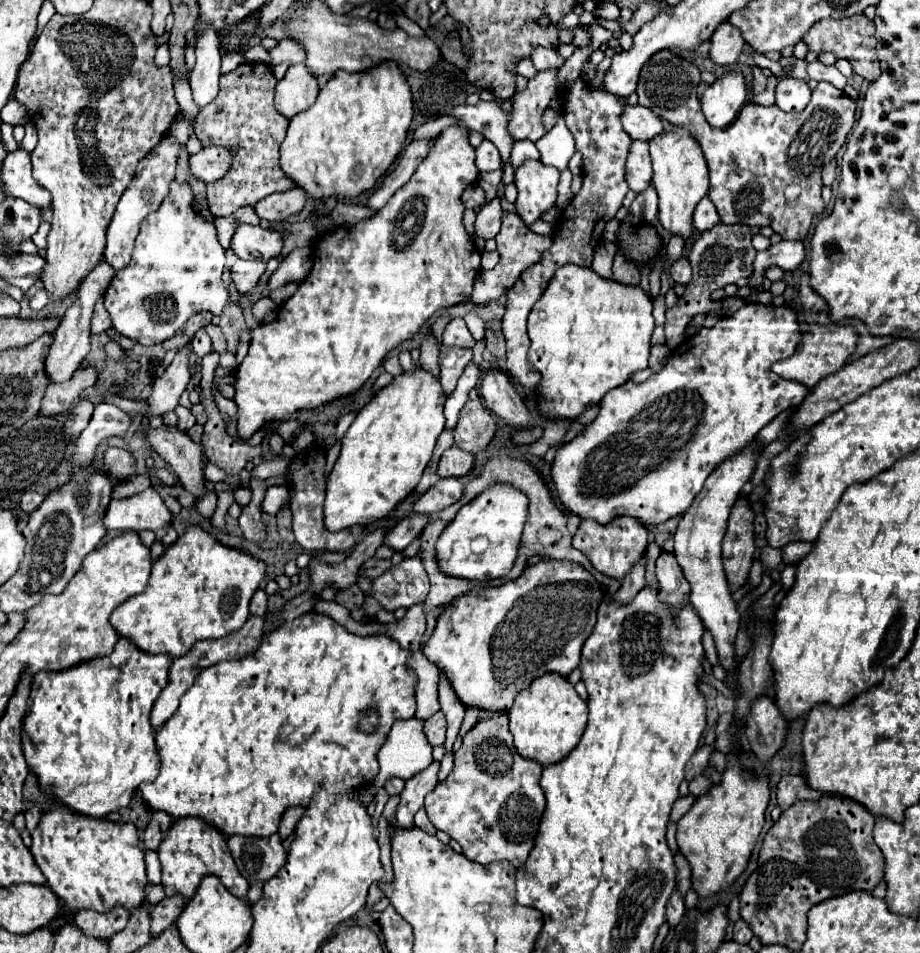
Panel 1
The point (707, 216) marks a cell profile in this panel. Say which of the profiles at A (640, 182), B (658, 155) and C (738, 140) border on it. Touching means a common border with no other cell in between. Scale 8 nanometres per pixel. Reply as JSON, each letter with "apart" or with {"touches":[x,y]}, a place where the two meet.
{"A":"apart","B":{"touches":[694,210]},"C":{"touches":[715,207]}}

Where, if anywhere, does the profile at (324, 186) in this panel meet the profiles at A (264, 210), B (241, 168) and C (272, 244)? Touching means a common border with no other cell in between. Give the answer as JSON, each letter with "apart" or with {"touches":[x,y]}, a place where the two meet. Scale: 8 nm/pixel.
{"A":{"touches":[303,190]},"B":{"touches":[279,157]},"C":"apart"}

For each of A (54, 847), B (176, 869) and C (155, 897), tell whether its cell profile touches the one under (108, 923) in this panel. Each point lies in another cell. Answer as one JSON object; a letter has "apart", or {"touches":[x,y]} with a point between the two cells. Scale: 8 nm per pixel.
{"A":{"touches":[103,912]},"B":"apart","C":"apart"}

